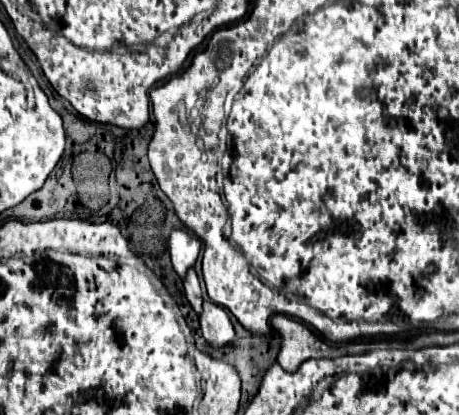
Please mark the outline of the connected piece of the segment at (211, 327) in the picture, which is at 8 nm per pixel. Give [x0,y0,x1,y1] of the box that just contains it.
[201,301,235,347]

